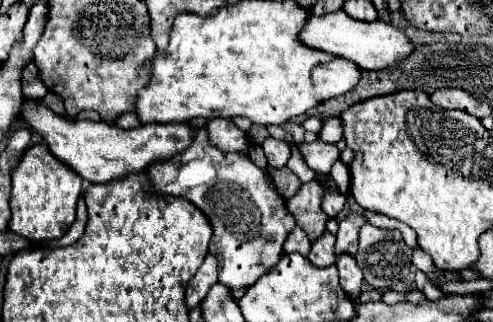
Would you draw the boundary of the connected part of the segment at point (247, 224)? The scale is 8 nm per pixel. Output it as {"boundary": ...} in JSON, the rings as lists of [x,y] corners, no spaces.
{"boundary":[[[197,129],[191,147],[183,153],[177,153],[173,159],[155,163],[147,169],[147,175],[161,195],[185,197],[193,205],[197,205],[213,225],[213,237],[209,243],[209,251],[219,259],[219,281],[229,289],[251,287],[261,275],[273,269],[283,253],[283,243],[289,231],[295,227],[295,219],[285,207],[285,199],[277,193],[275,187],[269,185],[265,173],[249,159],[239,153],[223,153],[215,149],[207,139],[207,129]]]}

